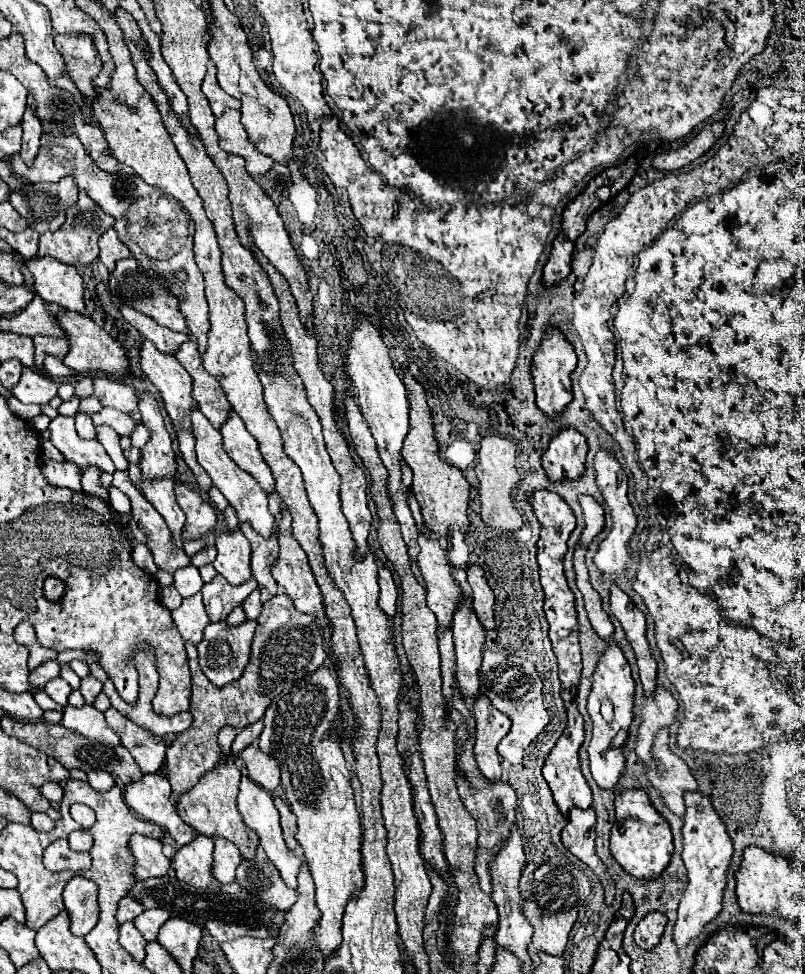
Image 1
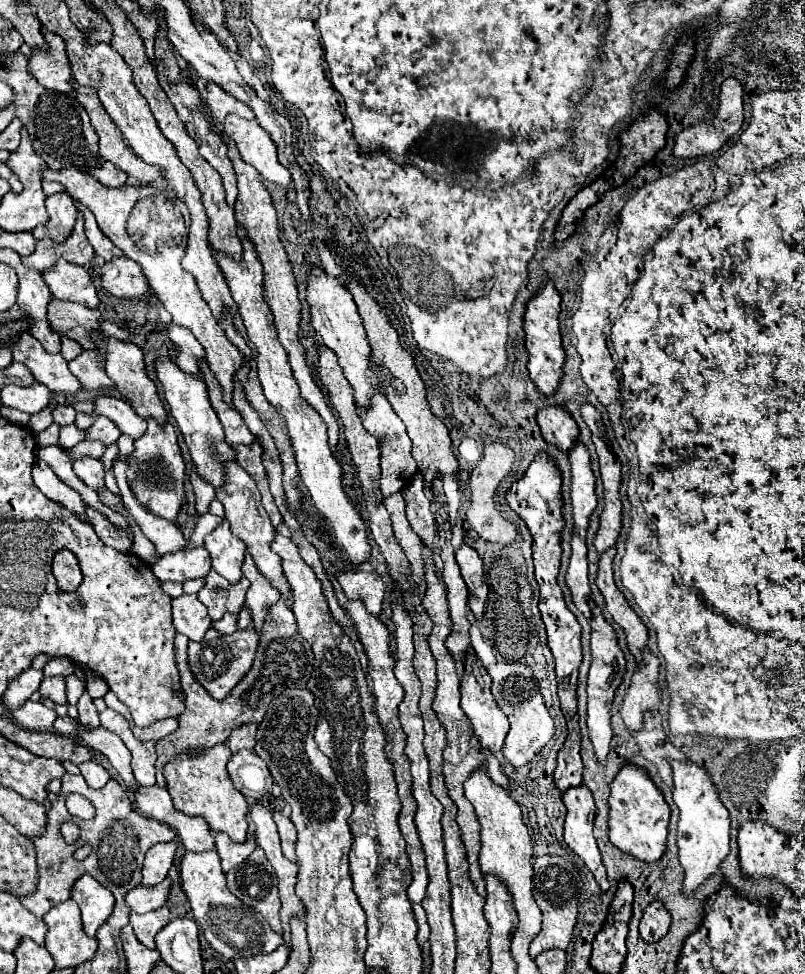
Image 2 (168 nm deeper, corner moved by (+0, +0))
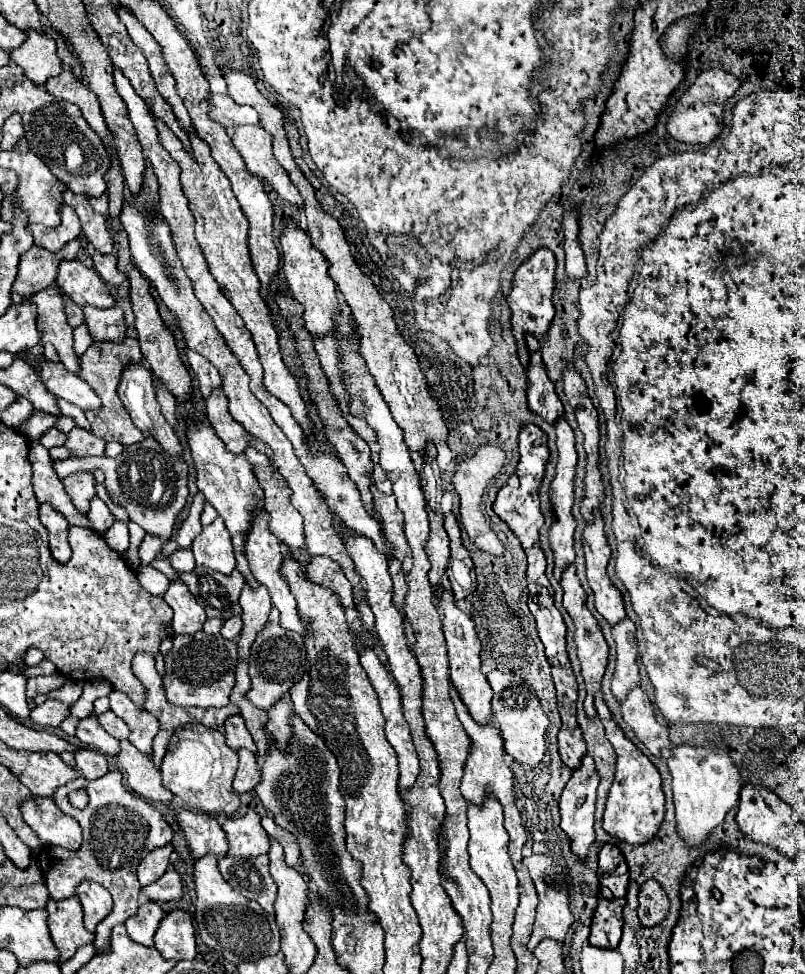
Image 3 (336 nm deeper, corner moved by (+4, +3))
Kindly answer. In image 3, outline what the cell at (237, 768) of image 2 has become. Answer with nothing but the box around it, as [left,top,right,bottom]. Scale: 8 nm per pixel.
[232,749,262,795]

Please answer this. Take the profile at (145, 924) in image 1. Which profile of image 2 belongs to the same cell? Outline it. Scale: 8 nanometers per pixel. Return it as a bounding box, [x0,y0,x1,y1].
[130,906,170,948]

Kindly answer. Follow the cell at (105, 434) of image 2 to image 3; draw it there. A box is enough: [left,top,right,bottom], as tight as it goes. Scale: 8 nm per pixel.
[64,427,106,457]

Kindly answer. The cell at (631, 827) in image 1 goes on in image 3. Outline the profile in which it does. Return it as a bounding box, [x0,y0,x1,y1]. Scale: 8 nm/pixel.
[596,693,664,845]

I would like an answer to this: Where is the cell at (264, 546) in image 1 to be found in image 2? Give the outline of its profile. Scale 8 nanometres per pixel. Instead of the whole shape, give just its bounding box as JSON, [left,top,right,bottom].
[242,554,280,634]

